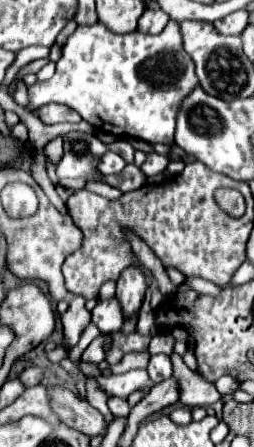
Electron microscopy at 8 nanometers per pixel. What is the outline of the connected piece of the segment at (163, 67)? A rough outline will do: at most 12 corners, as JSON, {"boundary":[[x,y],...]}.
{"boundary":[[177,21],[77,27],[29,111],[171,145],[199,87]]}

